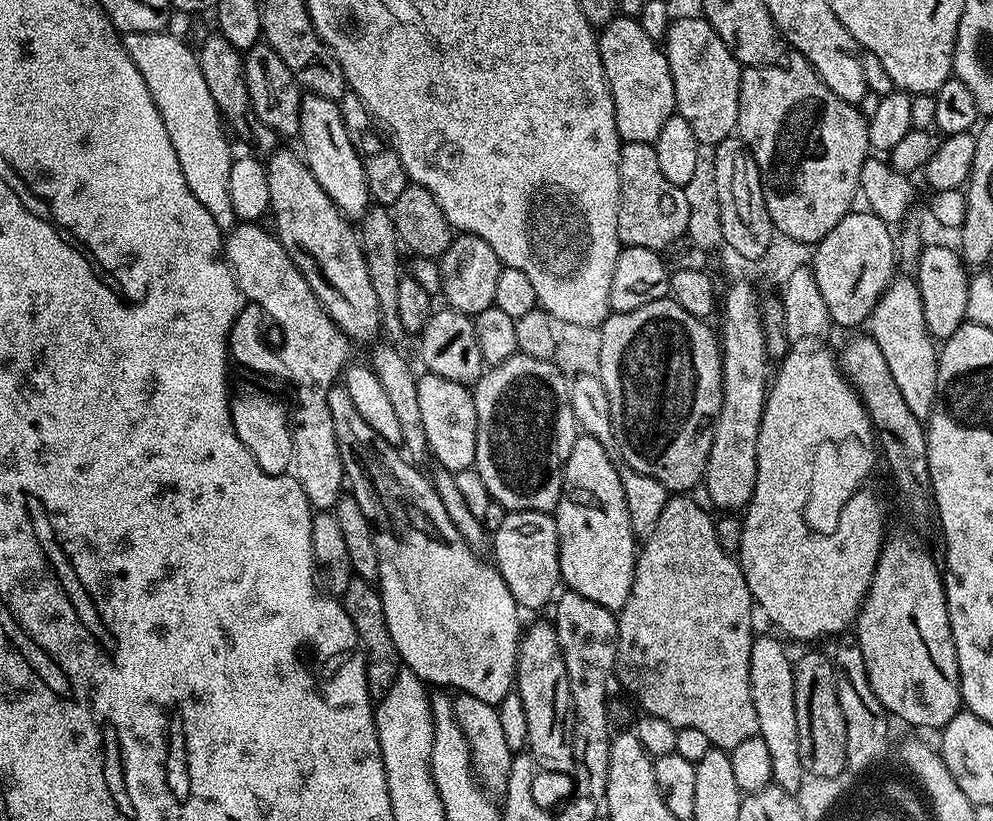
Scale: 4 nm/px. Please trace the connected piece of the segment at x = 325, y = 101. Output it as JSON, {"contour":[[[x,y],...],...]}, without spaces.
{"contour":[[[311,94],[301,99],[298,143],[304,147],[303,161],[318,180],[318,186],[326,190],[330,202],[334,202],[334,206],[342,215],[347,216],[349,221],[360,222],[370,207],[364,162],[350,134],[346,134],[346,126],[337,101]]]}

